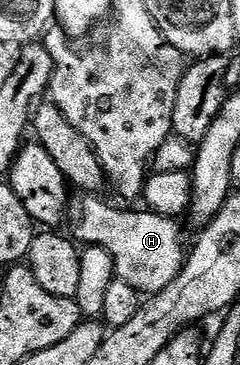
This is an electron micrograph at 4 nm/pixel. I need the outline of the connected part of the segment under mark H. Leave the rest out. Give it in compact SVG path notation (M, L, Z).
M87 196L80 204L79 211L75 214L75 227L69 231L70 237L76 243L87 246L103 246L115 261L115 273L127 284L133 284L133 288L139 290L140 295L150 296L160 294L183 270L185 261L185 246L183 250L183 234L179 231L180 223L174 218L166 218L160 214L152 214L139 210L118 210L107 202L102 202L102 197Z

